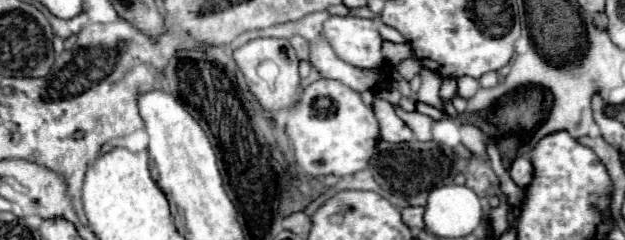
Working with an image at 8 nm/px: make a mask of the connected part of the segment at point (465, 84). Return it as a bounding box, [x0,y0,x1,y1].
[457,76,479,98]

